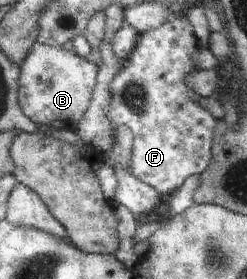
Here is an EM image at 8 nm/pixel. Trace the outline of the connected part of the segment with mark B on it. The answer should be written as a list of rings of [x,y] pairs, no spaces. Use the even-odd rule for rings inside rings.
[[[35,41],[20,64],[17,98],[21,110],[37,126],[74,132],[89,108],[98,68],[76,52]]]

